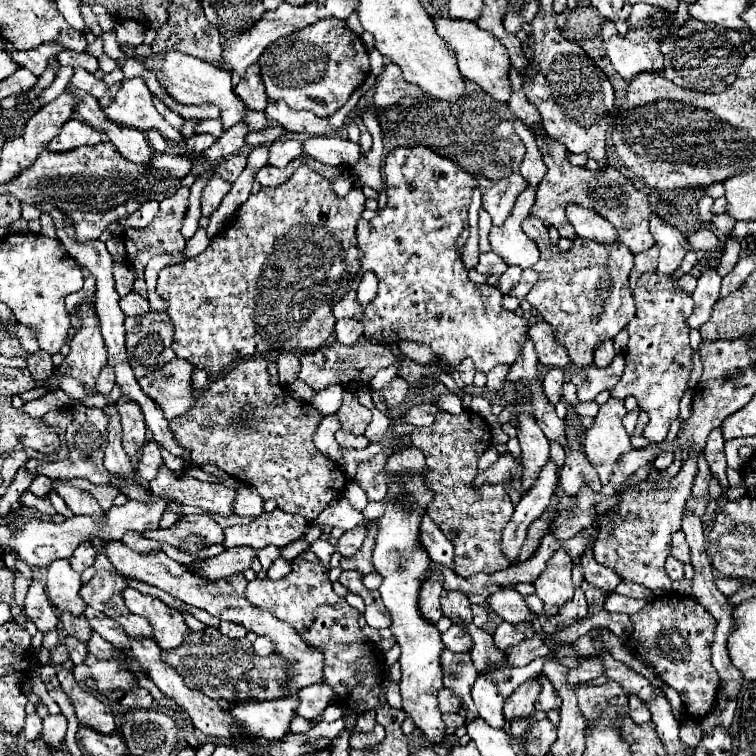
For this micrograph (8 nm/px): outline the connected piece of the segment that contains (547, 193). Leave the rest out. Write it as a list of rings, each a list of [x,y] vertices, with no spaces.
[[[532,130],[532,132],[534,132],[536,144],[542,152],[542,160],[544,160],[548,172],[542,178],[542,182],[538,184],[536,202],[530,210],[530,216],[538,218],[546,228],[550,228],[550,224],[552,224],[560,236],[564,236],[568,240],[576,240],[576,232],[566,218],[566,206],[578,204],[586,210],[592,210],[592,212],[604,216],[618,230],[620,242],[626,244],[632,252],[648,250],[654,244],[654,238],[648,230],[648,216],[652,212],[652,206],[650,206],[648,198],[640,190],[636,190],[634,184],[622,172],[618,172],[612,166],[606,166],[600,170],[574,166],[568,160],[568,148],[564,144],[560,144],[558,140],[550,138],[544,132],[538,132],[538,130]]]

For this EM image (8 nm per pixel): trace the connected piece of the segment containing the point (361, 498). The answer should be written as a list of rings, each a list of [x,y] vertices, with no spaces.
[[[352,480],[350,484],[348,484],[348,488],[346,488],[346,498],[348,498],[348,502],[352,504],[352,506],[356,506],[356,508],[366,508],[366,504],[368,504],[368,496],[366,496],[366,492]]]

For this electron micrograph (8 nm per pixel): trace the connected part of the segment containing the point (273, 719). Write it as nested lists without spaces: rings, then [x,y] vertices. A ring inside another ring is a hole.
[[[296,694],[264,700],[264,702],[242,702],[232,708],[232,716],[242,722],[244,736],[256,736],[258,740],[280,740],[290,730],[290,722],[296,716],[300,698]]]

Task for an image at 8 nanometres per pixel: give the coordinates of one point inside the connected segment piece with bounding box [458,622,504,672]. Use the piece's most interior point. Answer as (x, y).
(483, 652)

